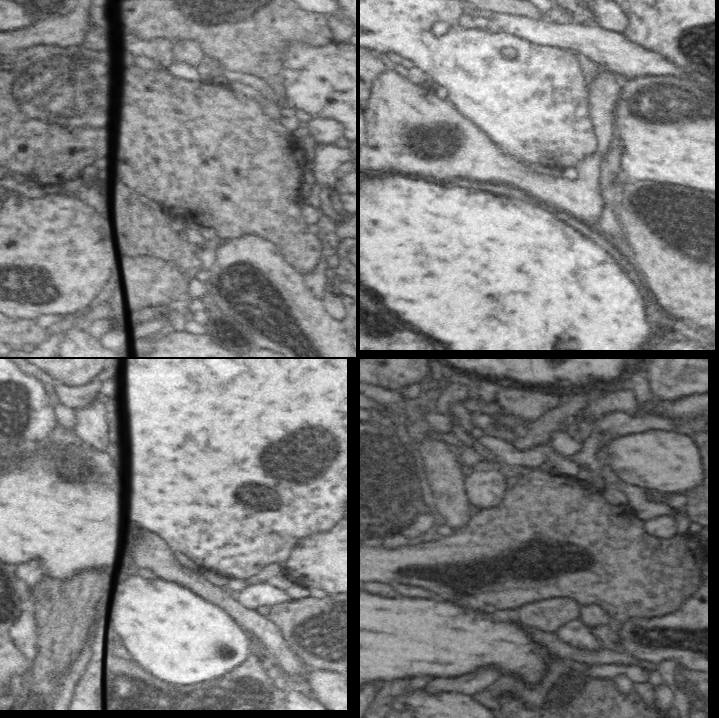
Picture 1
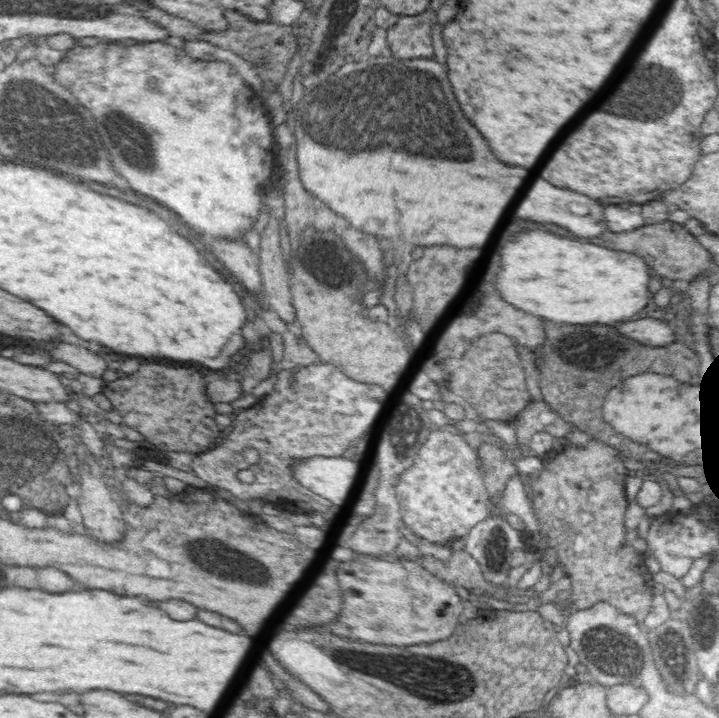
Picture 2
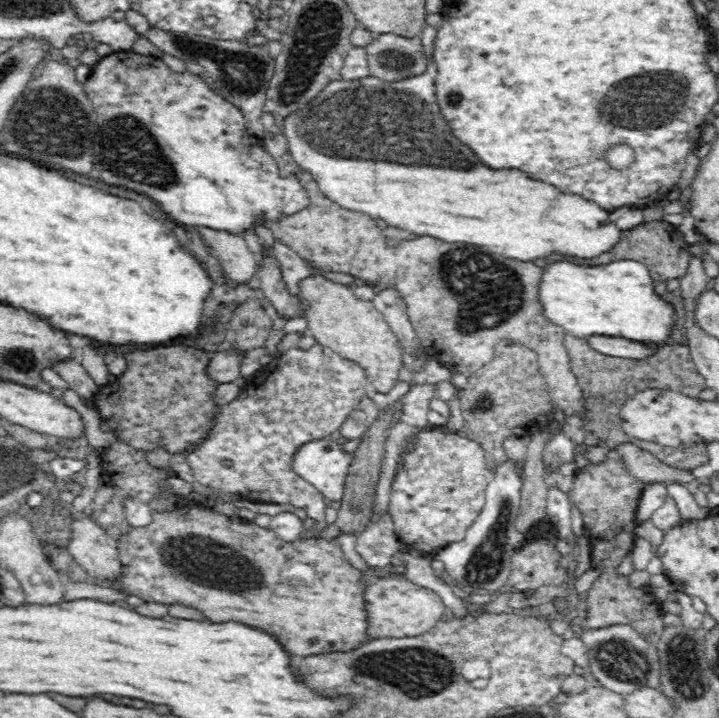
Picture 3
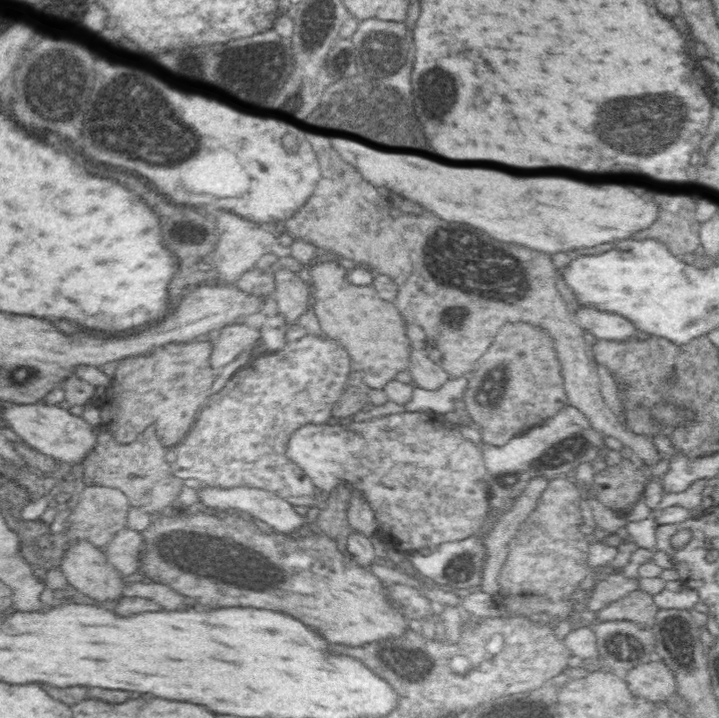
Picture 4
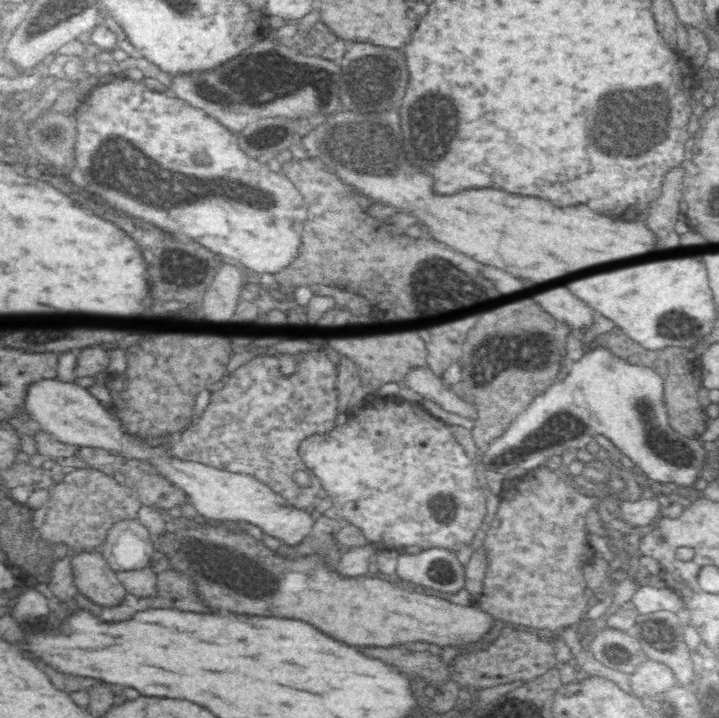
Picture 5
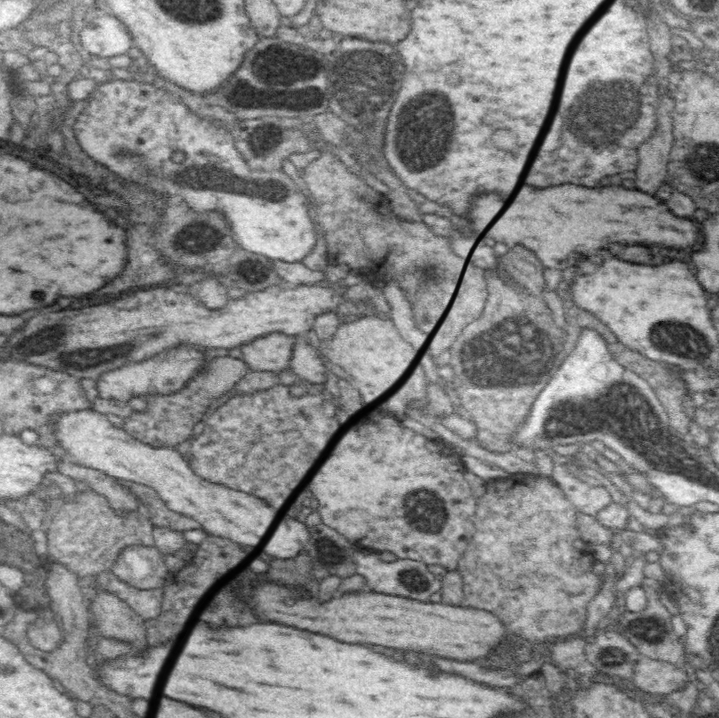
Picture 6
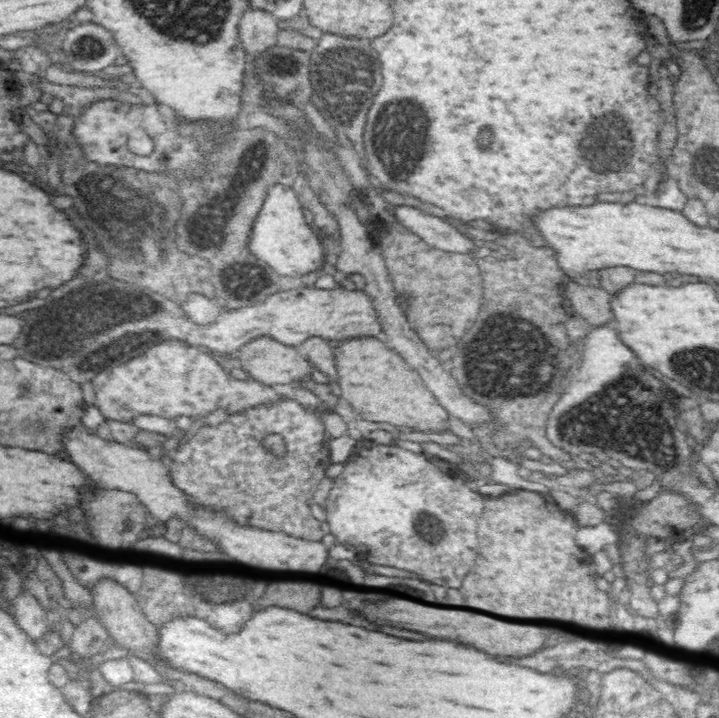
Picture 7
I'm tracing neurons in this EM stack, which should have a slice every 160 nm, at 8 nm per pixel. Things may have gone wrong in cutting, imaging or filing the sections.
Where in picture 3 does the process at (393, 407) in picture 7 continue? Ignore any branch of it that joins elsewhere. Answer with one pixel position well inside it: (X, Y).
(338, 321)

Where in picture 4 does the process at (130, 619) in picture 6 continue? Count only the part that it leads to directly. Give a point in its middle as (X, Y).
(86, 567)

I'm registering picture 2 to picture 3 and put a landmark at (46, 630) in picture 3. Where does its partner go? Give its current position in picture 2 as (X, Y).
(51, 625)

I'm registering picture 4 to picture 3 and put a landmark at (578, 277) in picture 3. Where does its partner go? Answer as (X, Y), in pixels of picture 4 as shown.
(595, 259)

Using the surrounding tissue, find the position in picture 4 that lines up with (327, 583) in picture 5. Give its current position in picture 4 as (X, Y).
(333, 582)

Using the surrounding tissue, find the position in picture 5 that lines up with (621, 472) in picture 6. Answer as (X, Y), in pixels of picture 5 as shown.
(626, 467)

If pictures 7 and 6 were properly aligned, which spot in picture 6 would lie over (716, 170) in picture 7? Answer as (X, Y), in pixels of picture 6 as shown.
(703, 152)

